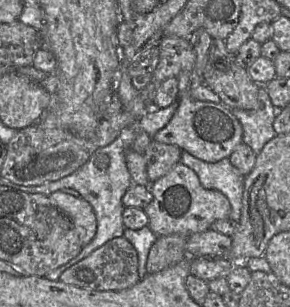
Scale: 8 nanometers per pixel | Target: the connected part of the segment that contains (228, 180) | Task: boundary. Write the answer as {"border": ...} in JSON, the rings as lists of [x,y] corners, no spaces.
{"border":[[[182,151],[180,163],[192,169],[205,189],[223,193],[231,205],[230,219],[239,222],[242,211],[243,183],[242,173],[230,163],[222,159],[216,163],[200,160],[186,151]]]}

